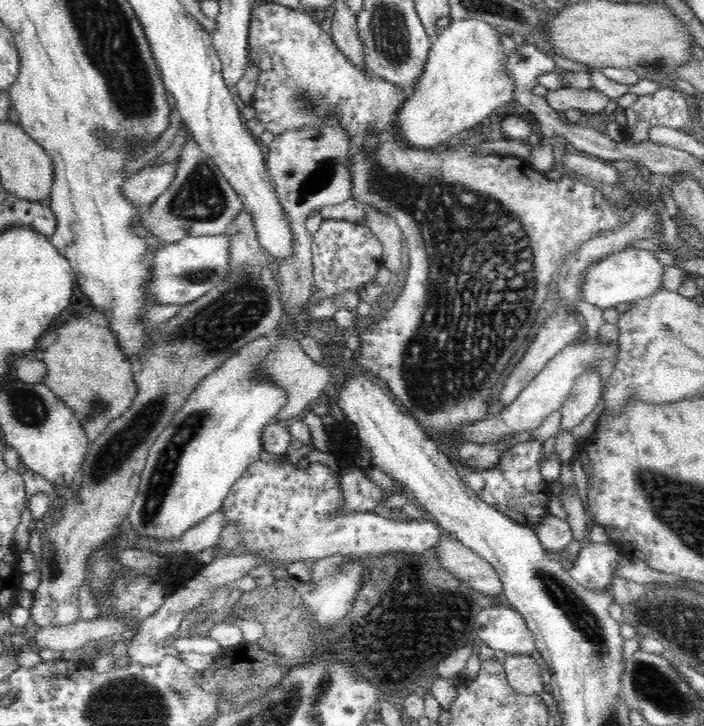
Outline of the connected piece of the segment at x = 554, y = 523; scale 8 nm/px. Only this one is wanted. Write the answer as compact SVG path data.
M550 513L536 526L536 534L546 554L563 550L573 540L568 523Z

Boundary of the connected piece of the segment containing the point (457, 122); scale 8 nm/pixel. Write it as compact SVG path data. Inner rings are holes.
M454 19L448 28L441 29L414 92L396 114L396 137L417 150L447 144L454 134L475 128L494 110L510 104L516 85L504 67L506 52L498 29L484 21Z

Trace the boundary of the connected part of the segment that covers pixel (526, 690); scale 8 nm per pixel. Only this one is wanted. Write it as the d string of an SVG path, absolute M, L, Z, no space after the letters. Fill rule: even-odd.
M506 654L504 668L506 679L516 692L523 695L544 694L542 681L542 668L532 655L525 654Z

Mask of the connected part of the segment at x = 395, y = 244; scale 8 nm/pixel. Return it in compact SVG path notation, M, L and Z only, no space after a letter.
M367 204L366 216L364 216L362 224L368 226L376 234L378 240L382 242L382 264L390 270L393 280L396 280L402 269L400 240L403 239L403 234L400 227L389 214L384 214L381 210L376 210L373 206L367 206Z

